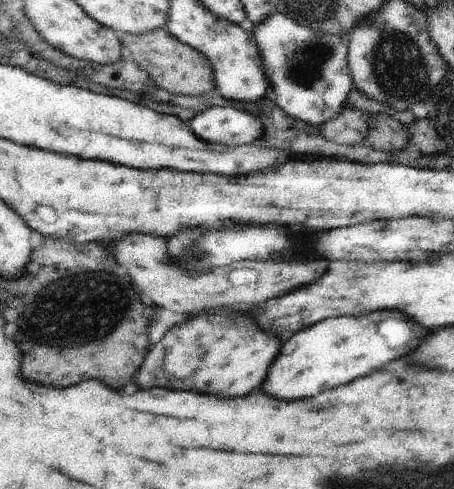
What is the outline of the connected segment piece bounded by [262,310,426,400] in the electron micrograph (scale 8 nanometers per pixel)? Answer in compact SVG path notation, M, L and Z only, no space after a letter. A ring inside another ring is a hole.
M374 312L362 318L330 318L316 326L296 332L284 342L270 374L266 374L262 392L278 400L302 400L312 398L324 390L348 384L360 376L366 376L372 368L402 358L420 338L426 336L422 326L412 326L410 320L400 312Z

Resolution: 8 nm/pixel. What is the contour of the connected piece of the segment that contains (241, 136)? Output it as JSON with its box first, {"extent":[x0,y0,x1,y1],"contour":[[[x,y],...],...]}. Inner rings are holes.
{"extent":[187,108,262,147],"contour":[[[210,108],[187,123],[202,142],[227,147],[250,145],[262,134],[262,124],[254,116],[234,108]]]}

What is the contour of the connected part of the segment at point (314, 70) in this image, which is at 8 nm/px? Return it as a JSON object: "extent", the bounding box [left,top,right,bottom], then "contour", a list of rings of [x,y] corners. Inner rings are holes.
{"extent":[252,11,353,132],"contour":[[[274,11],[273,14],[274,16],[271,15],[252,30],[257,47],[262,53],[264,72],[270,84],[271,95],[276,96],[276,104],[286,114],[299,121],[306,122],[306,124],[316,128],[316,132],[320,132],[318,128],[321,128],[325,122],[336,118],[347,105],[346,99],[353,89],[353,80],[347,59],[349,37],[348,35],[330,36],[328,33],[322,34],[320,30],[316,32],[314,29],[299,25],[294,20],[286,18],[284,14],[278,14],[278,11]]]}

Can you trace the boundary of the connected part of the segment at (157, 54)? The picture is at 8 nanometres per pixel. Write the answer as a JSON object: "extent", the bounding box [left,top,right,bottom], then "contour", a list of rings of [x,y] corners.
{"extent":[121,28,215,96],"contour":[[[165,28],[156,29],[143,35],[126,33],[122,37],[121,43],[125,56],[134,60],[142,70],[146,70],[150,78],[168,92],[200,96],[215,87],[214,73],[208,57],[193,46],[180,42]]]}

